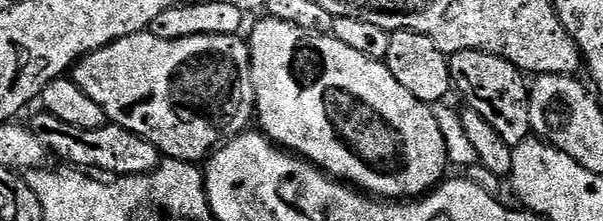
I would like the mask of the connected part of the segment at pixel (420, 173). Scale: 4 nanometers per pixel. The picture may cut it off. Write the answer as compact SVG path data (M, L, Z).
M262 18L255 26L248 43L258 103L256 124L279 148L309 160L323 172L375 198L391 202L421 198L443 183L448 161L444 134L436 126L434 109L408 94L383 61L356 54L332 34L315 36L288 22L269 18Z

